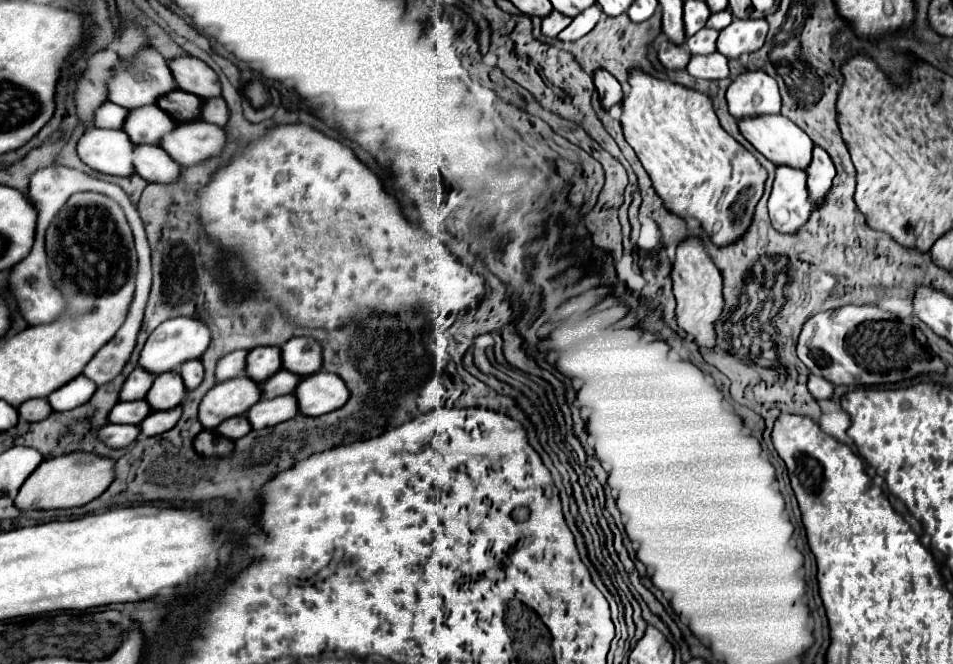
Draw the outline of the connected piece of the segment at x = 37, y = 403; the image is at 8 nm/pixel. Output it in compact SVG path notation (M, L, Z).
M31 399L31 401L25 401L23 405L19 405L17 411L19 411L19 417L25 419L25 421L29 421L29 423L43 421L43 419L47 419L53 413L53 409L51 409L51 405L49 405L47 399Z

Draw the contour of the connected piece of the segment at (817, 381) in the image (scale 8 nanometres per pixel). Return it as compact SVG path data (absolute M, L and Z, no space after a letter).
M809 375L807 387L811 389L811 395L815 395L817 399L831 399L833 397L833 391L835 391L835 385L829 383L821 375Z

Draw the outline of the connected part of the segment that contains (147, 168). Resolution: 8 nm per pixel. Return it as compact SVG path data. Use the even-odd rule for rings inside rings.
M137 145L135 147L135 171L147 183L177 183L183 167L173 161L167 151L155 145Z

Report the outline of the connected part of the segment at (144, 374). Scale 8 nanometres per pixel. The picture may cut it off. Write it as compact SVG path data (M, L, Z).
M137 367L131 377L127 377L125 385L123 385L123 393L119 393L121 401L137 401L137 399L145 399L147 391L153 385L153 375L149 371L145 371L143 367Z

